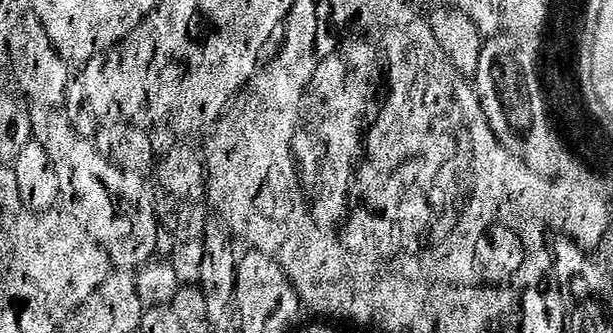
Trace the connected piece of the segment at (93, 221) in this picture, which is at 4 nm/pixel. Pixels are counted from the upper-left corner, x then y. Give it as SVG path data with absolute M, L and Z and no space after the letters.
M36 104L29 113L31 135L38 144L45 146L53 167L57 170L57 179L61 181L61 200L66 211L70 212L74 220L79 221L82 228L89 234L89 238L93 238L93 242L97 242L107 251L107 256L116 269L135 272L144 265L152 263L153 256L151 255L159 244L161 229L159 220L155 216L153 192L147 189L148 181L142 176L129 174L109 163L95 147L94 140L81 138L81 134L77 134L77 130L69 126L66 111L52 110Z

